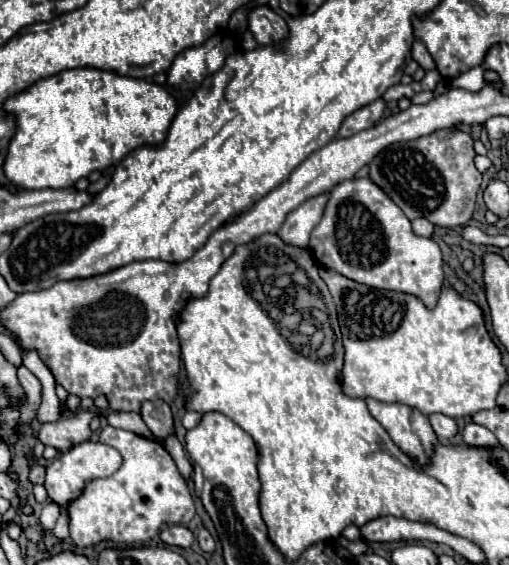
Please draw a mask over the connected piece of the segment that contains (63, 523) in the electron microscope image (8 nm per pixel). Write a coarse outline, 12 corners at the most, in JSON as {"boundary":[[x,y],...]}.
{"boundary":[[67,506],[61,508],[61,516],[53,534],[59,540],[69,538]]}

